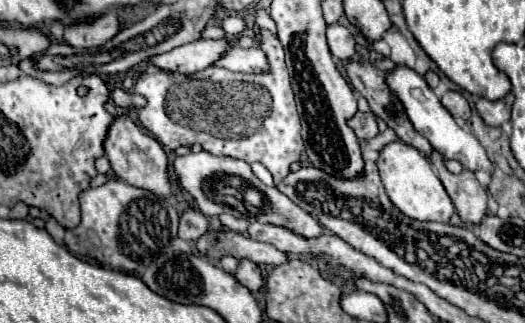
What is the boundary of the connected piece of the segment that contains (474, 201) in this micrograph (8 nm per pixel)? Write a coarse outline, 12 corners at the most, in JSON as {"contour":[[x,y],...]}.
{"contour":[[438,152],[430,156],[462,222],[478,226],[488,192],[474,172],[448,172]]}

